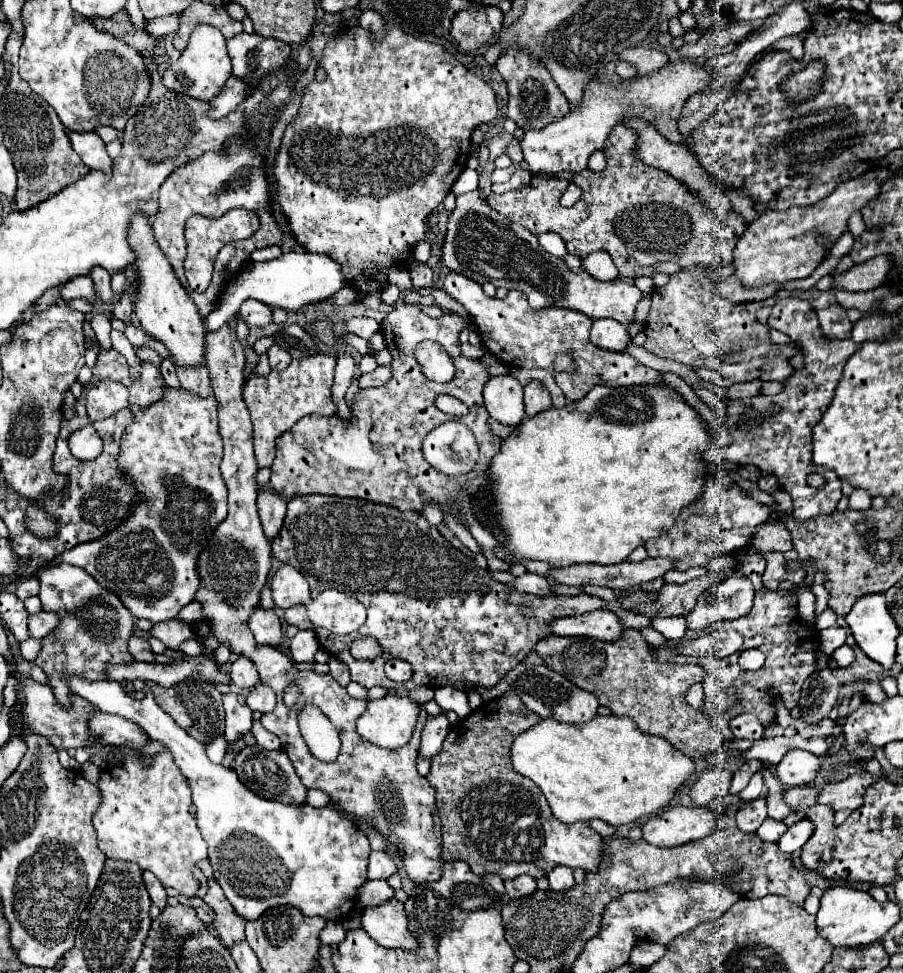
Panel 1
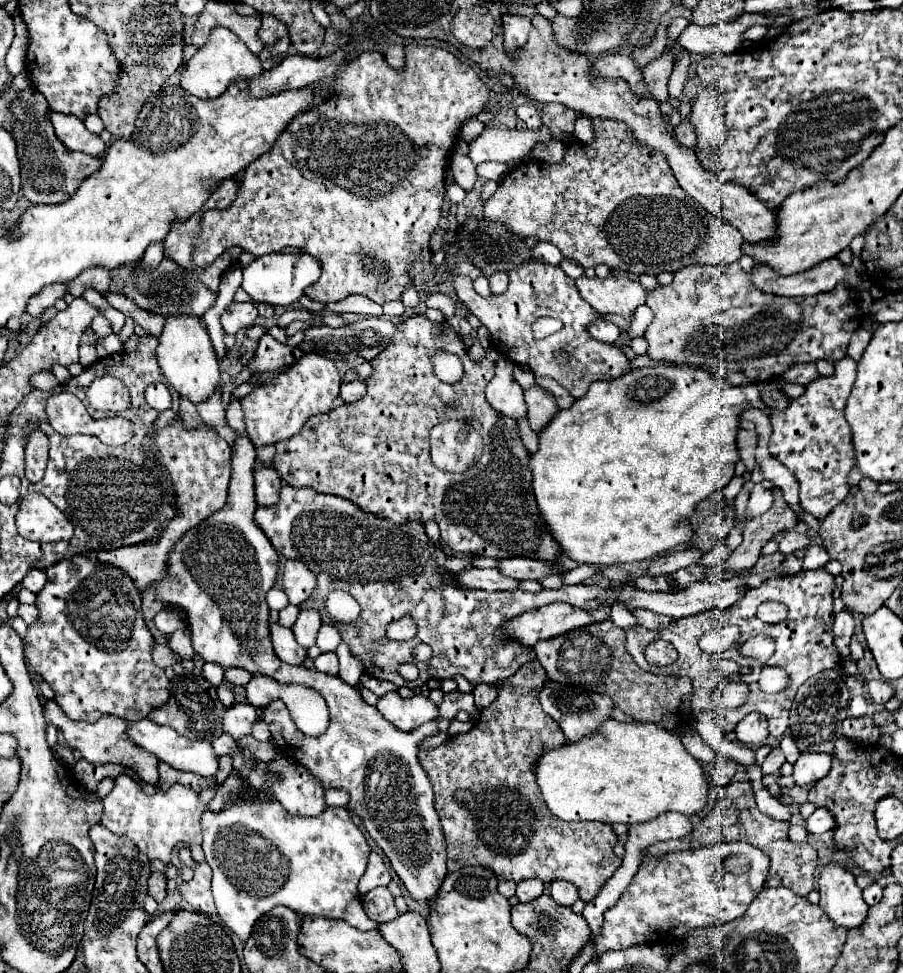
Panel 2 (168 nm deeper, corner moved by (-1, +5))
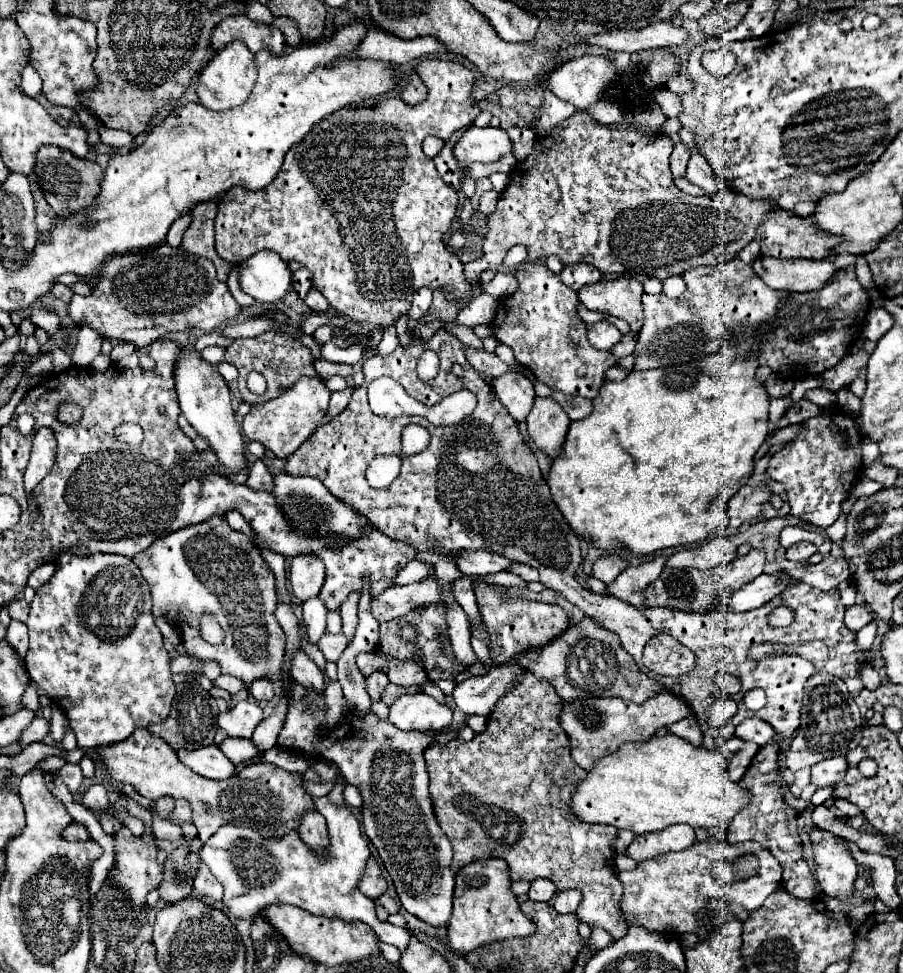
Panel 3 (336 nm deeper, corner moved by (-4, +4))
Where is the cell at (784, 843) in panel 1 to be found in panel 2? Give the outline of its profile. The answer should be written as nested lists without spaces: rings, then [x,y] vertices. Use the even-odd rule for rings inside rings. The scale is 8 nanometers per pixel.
[[[825,807],[817,809],[817,811],[807,819],[807,831],[809,831],[811,835],[823,835],[823,833],[835,829],[835,825],[837,825],[837,823],[835,823],[835,817],[833,817],[831,811],[825,809]]]

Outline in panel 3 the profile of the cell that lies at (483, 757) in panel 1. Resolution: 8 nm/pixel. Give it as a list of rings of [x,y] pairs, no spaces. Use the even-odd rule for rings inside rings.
[[[526,670],[502,698],[494,704],[486,730],[474,740],[466,742],[452,738],[448,744],[432,744],[424,750],[426,770],[430,776],[430,794],[434,816],[448,836],[454,848],[452,872],[458,872],[470,862],[484,858],[502,858],[508,864],[512,880],[536,880],[548,878],[558,890],[576,888],[582,892],[582,902],[576,910],[578,920],[606,928],[614,940],[626,934],[626,924],[620,918],[622,882],[614,866],[618,828],[604,824],[586,824],[576,816],[570,816],[568,800],[574,792],[574,784],[584,776],[582,768],[570,756],[568,736],[558,724],[558,708],[562,698],[554,692],[552,684]]]

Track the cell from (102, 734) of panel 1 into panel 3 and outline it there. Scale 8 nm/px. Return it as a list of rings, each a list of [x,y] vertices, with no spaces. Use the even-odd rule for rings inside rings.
[[[212,744],[212,746],[202,746],[198,750],[188,750],[180,748],[176,750],[176,756],[182,764],[192,768],[196,774],[212,780],[226,780],[234,776],[234,764],[224,756],[224,752]]]

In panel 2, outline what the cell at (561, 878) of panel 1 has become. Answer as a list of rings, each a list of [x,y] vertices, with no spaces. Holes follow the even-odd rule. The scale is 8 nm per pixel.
[[[553,881],[551,883],[551,897],[561,907],[571,907],[579,899],[579,889],[567,881]]]

